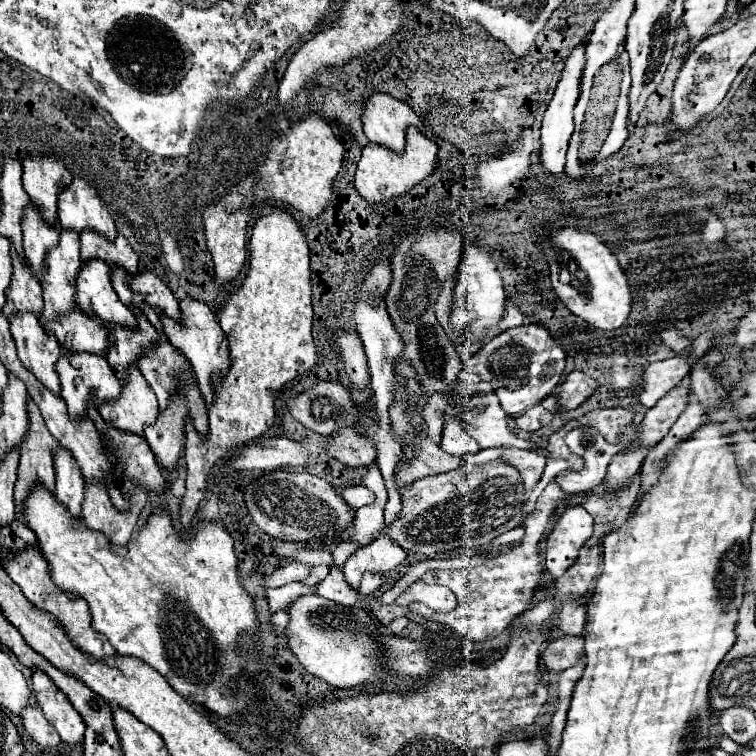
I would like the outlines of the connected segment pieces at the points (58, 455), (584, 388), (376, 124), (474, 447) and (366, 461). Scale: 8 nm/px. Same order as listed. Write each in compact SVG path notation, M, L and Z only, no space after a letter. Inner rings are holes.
M63 448L55 452L55 470L57 470L57 484L55 496L57 500L69 510L75 520L81 520L81 506L85 498L85 482L79 474L79 468L71 454Z
M577 370L569 372L563 384L559 384L559 388L555 390L555 396L559 396L559 410L561 412L575 410L581 402L585 402L593 394L595 388L597 388L597 382L587 374Z
M373 94L363 110L363 130L365 136L371 140L371 144L383 144L385 148L391 148L393 152L403 152L405 148L405 136L407 128L419 128L423 132L423 124L417 118L417 114L401 100L395 100L393 96L387 94Z
M447 420L443 428L443 438L441 444L443 452L453 454L453 456L463 456L463 454L475 454L479 452L479 444L475 438L457 422L457 420Z
M341 428L331 436L327 452L353 468L367 468L377 460L377 448L371 436L359 436L355 428Z

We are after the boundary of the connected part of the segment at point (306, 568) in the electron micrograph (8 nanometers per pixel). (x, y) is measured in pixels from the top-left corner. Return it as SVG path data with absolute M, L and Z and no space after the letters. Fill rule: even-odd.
M291 562L287 566L281 566L277 568L277 572L273 572L273 576L269 576L265 580L265 586L267 588L279 588L283 584L289 584L289 582L303 582L309 572L311 572L311 564L303 564L303 562Z

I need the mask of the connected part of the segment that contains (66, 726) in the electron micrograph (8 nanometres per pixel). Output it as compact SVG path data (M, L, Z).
M33 670L31 690L33 690L33 694L35 694L35 698L37 698L43 714L45 714L45 718L59 732L63 744L67 744L67 746L81 744L83 732L85 732L83 718L71 706L67 696L51 682L51 678L45 676L45 672Z

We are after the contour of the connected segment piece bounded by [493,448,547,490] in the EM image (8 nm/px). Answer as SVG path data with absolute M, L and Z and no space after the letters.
M512 448L505 450L505 452L503 452L497 460L493 460L493 462L515 464L515 468L519 468L519 472L521 472L521 480L523 480L525 490L531 490L531 488L539 482L547 460L545 460L543 454L537 454L535 450Z

